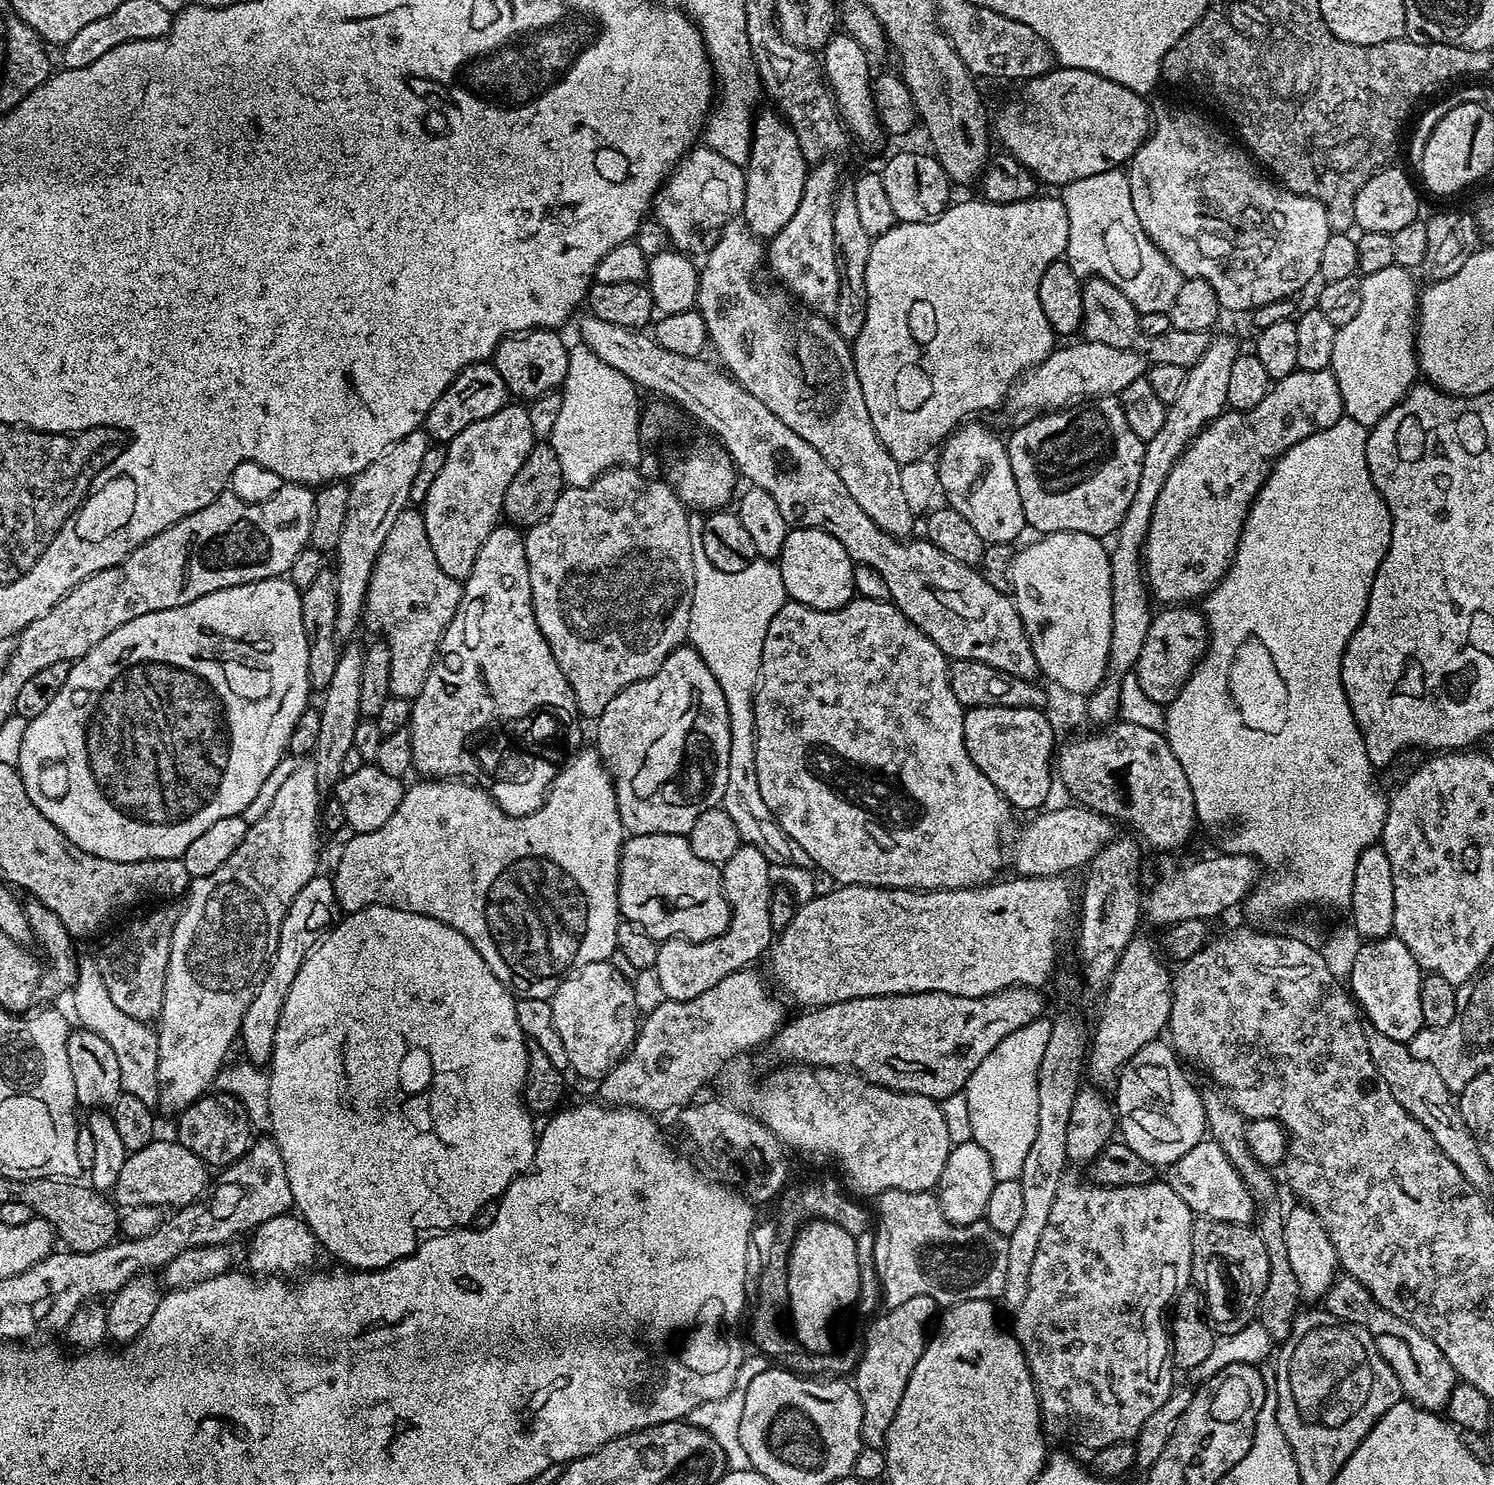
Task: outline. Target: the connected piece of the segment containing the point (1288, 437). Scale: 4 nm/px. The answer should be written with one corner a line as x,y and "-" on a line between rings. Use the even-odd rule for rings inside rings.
1323,368
1305,372
1294,371
1286,378
1275,381
1269,387
1266,398
1258,402
1258,406
1245,412
1225,411
1224,415
1206,425
1192,439
1188,449
1170,470
1166,486
1162,486
1162,494
1158,496
1158,502
1154,506
1142,553
1144,575
1151,595
1155,599
1157,596
1162,602
1161,605
1184,606
1213,592
1220,579
1228,573
1232,556
1236,552
1236,544
1240,541
1248,517
1248,509
1252,507
1260,487
1271,474
1273,463
1279,460
1286,450
1290,450
1290,446
1302,442
1302,438
1310,438
1310,434
1326,430
1326,426
1334,426
1334,422
1342,419
1345,419
1342,390
1338,390
1334,373

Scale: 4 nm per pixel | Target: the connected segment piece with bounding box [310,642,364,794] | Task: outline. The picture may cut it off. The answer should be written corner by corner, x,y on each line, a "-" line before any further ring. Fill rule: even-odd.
348,642
343,645
338,666
334,666
334,678
330,678
330,686
322,689
324,701
318,704
322,723
318,729
318,742
314,742
314,750
310,762
314,766
316,784
321,793
328,794
335,789
342,776
342,758
350,749
357,747
356,731
360,728
360,694
362,692
362,668
364,648

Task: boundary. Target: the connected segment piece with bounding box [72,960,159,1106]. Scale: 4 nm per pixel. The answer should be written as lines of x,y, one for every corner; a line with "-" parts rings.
81,961
77,965
76,982
72,987
73,994
72,1004
80,1020
79,1025
102,1035
117,1055
121,1091
133,1094
149,1106
155,1105
159,1097
156,1032
153,1029
150,1030
151,1027
145,1021
122,1014
122,1010
114,1005
109,990
106,989
106,984
102,980
101,972
93,961

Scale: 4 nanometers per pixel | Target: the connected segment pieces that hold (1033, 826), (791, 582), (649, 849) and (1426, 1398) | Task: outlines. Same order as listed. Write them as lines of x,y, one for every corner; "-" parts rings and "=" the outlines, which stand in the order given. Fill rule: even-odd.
1071,807
1041,811
1021,830
1016,840
1016,868
1020,876
1064,876
1071,868
1083,869
1113,840
1114,824
1109,817
1091,808
=
793,527
778,557
784,591
797,604
834,612
854,599
854,561
842,542
817,528
=
642,834
641,836
629,835
625,839
623,848
620,849
620,873
618,874
618,902
620,903
621,917
630,922
638,922
638,926
646,926
646,934
650,934
657,940
713,940
728,931
728,923
732,917
732,909
728,906
728,899
724,896
724,882
719,867
710,862
702,862
698,854
690,846
687,836
675,836
674,834
=
1347,1274
1337,1275
1328,1292
1322,1297
1322,1308
1327,1315
1334,1316
1337,1320
1344,1320
1348,1324
1362,1326
1362,1330
1370,1334
1378,1354
1382,1354
1390,1370
1394,1370
1401,1393
1411,1403
1429,1410
1447,1409
1448,1399
1456,1389
1458,1377
1454,1366
1446,1362
1446,1354
1442,1354
1442,1350
1438,1350
1438,1346
1434,1346
1430,1338
1414,1330
1414,1326
1378,1306
1378,1302
1364,1289
1362,1282

